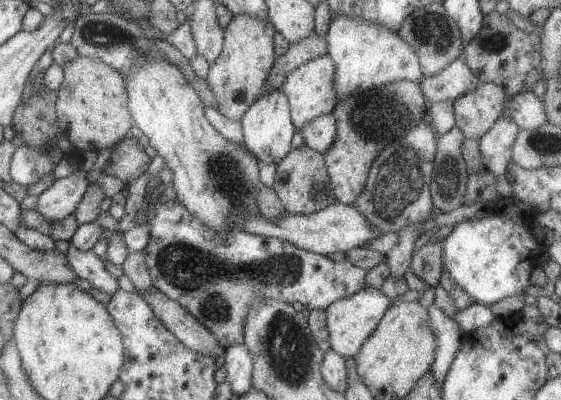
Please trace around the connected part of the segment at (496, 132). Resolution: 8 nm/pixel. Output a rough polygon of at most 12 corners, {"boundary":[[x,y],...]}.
{"boundary":[[501,115],[478,139],[482,165],[505,201],[519,128]]}

